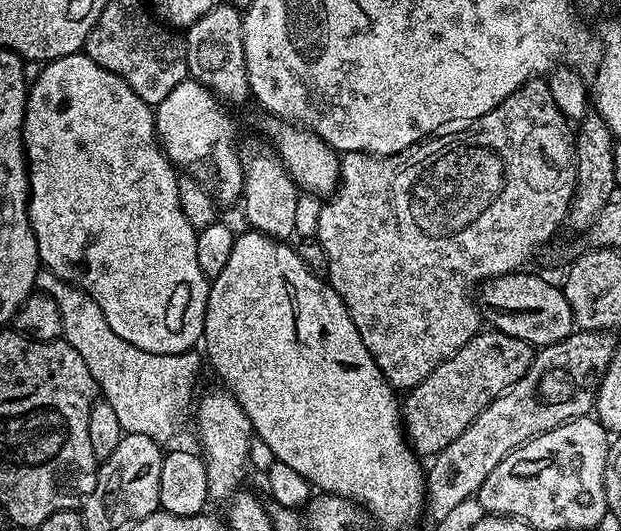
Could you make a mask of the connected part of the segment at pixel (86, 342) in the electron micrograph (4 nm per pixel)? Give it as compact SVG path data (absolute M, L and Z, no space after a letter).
M48 270L39 271L36 288L48 294L52 302L56 302L62 323L61 339L70 344L72 350L80 354L80 358L84 358L101 399L107 400L112 410L116 410L116 418L120 418L123 433L144 434L157 444L169 445L186 411L189 408L191 411L196 396L194 383L198 380L202 364L204 368L203 353L191 350L172 357L152 354L132 346L132 342L124 342L124 338L120 338L120 334L108 326L108 318L104 318L100 306L87 294L85 288L61 280Z

